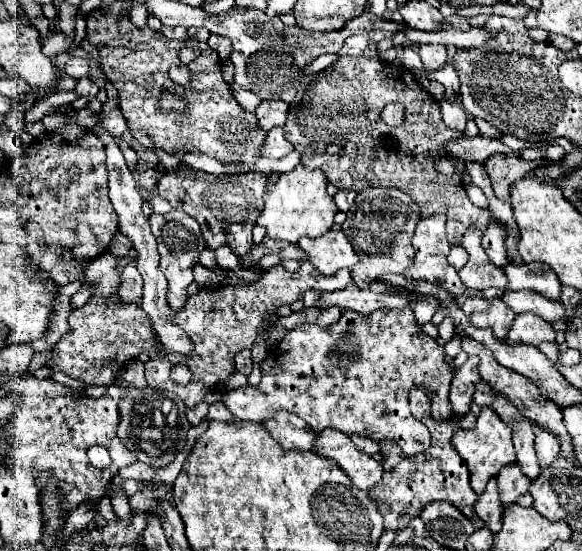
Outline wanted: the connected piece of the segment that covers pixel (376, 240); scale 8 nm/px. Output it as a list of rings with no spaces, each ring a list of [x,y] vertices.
[[[370,187],[356,195],[354,205],[346,211],[342,231],[350,239],[356,255],[360,257],[360,261],[350,269],[352,279],[358,287],[368,287],[382,273],[398,271],[396,267],[410,267],[410,263],[414,261],[412,235],[418,219],[418,205],[414,205],[414,201],[406,193],[400,193],[392,187]]]

